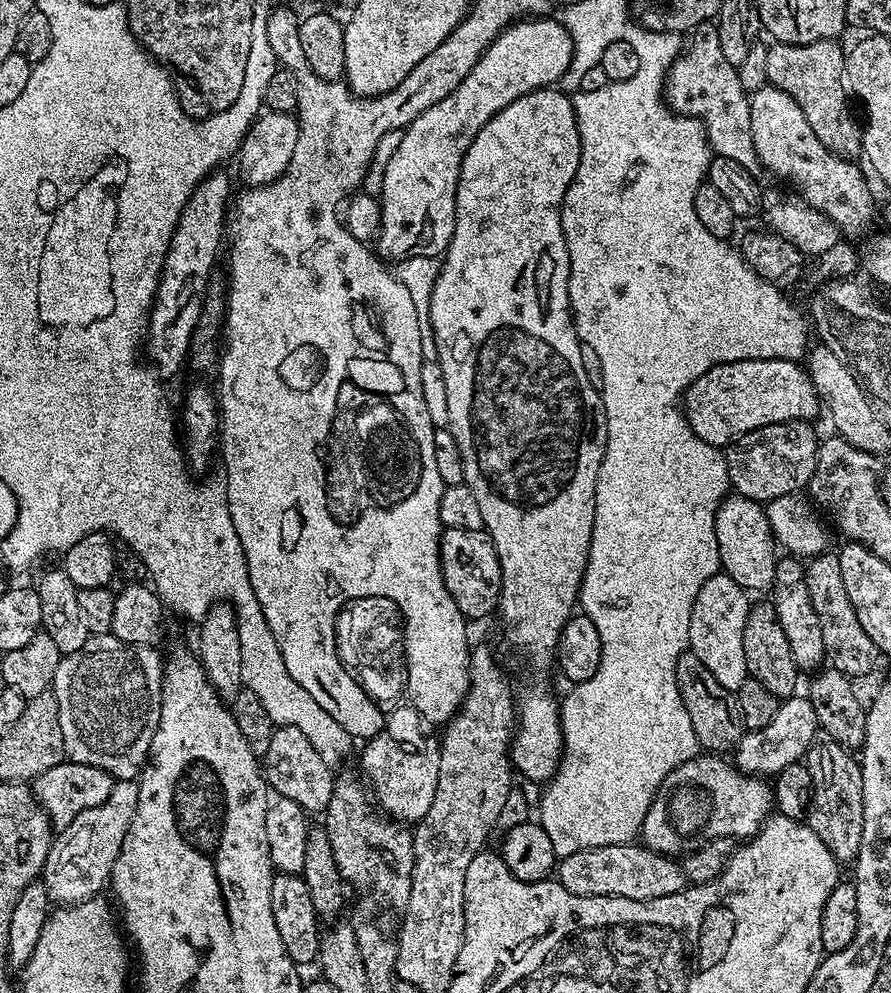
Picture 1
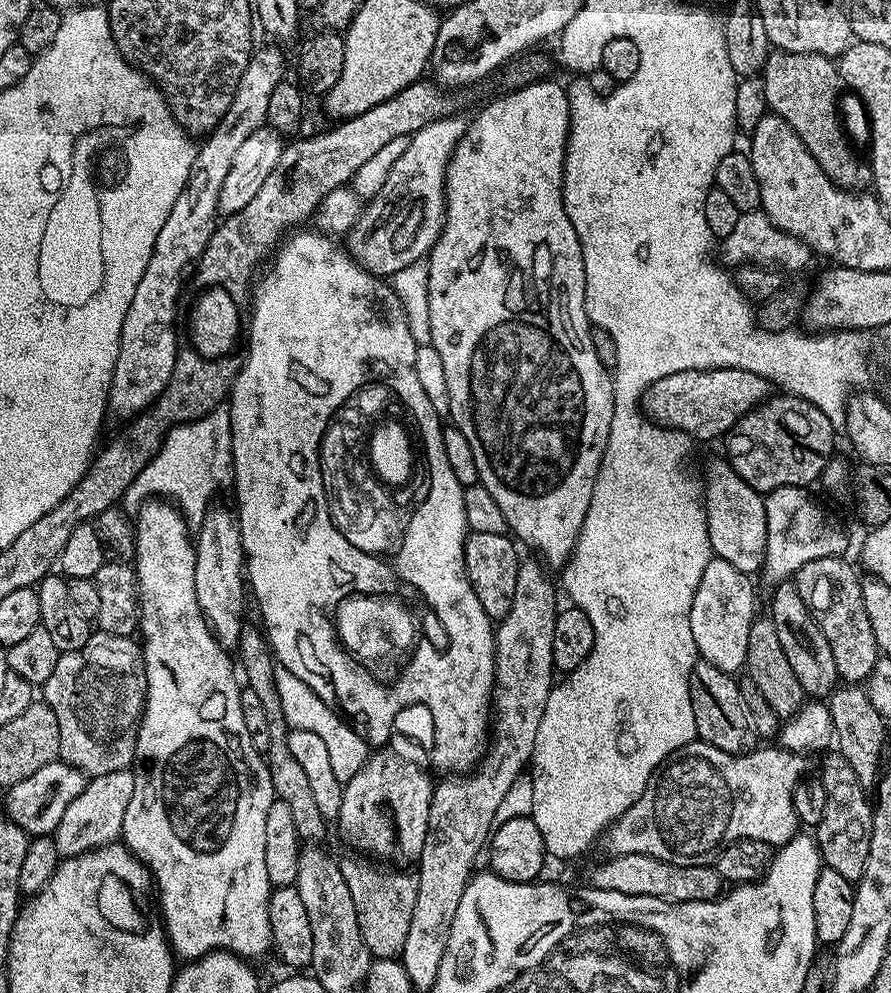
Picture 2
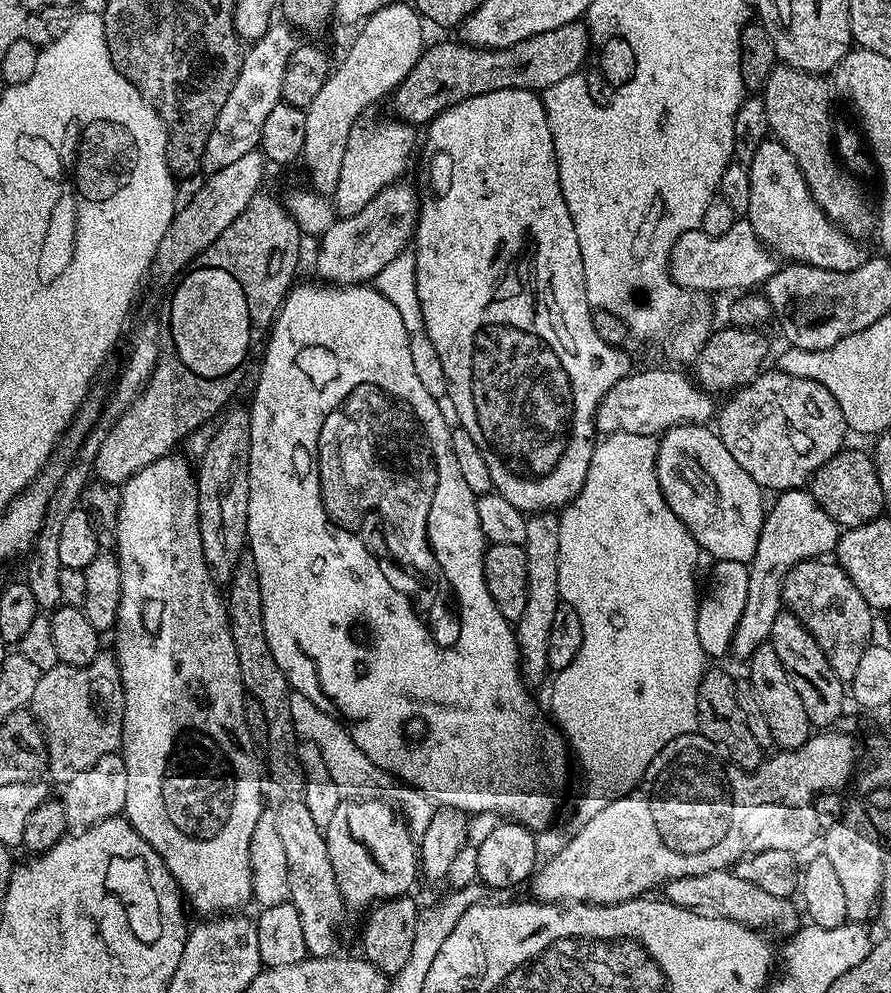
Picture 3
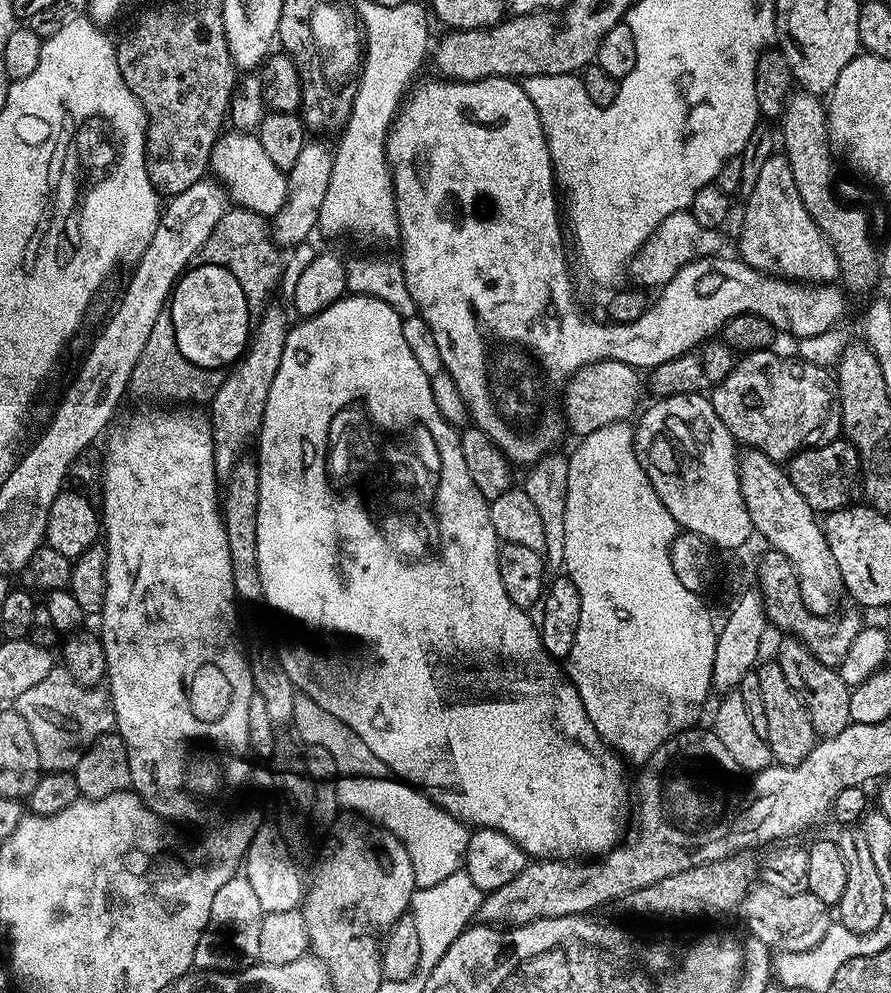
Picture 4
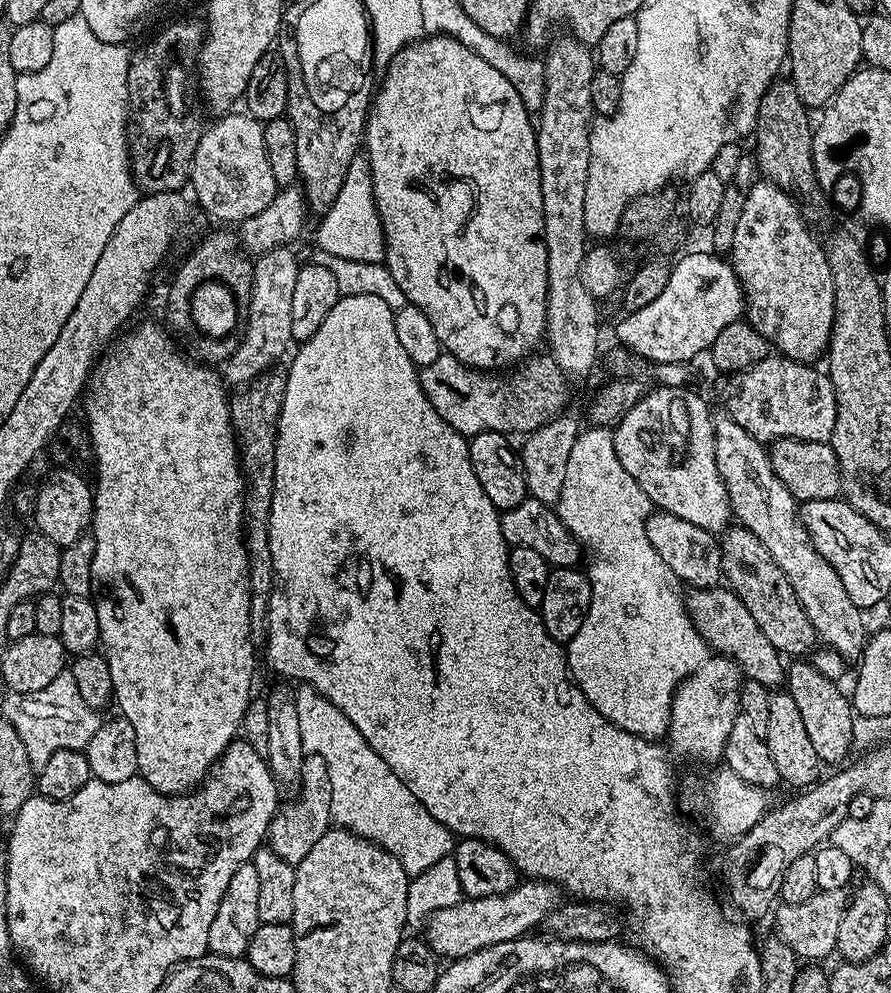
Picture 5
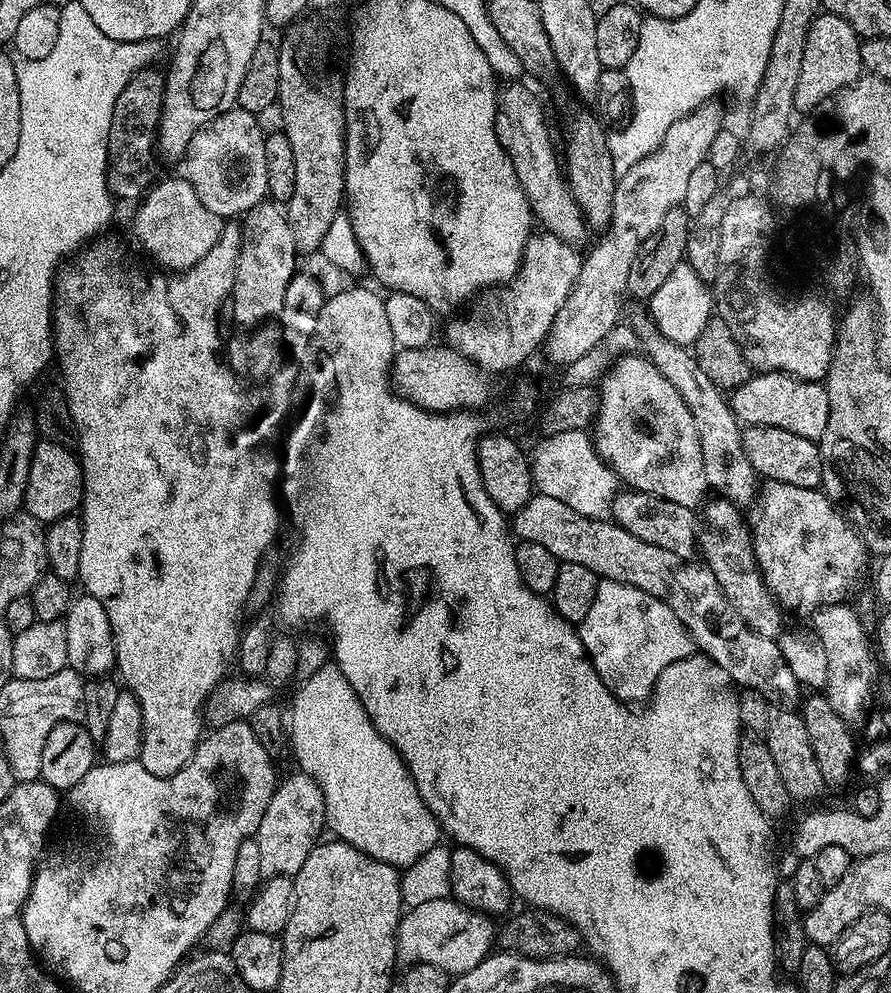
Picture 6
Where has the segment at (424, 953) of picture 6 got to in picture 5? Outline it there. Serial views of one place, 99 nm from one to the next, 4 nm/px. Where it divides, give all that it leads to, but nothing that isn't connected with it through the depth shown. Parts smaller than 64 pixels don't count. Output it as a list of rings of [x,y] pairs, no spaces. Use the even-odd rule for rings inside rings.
[[[525,879],[506,894],[490,894],[490,898],[463,898],[454,906],[439,909],[426,921],[426,939],[437,957],[451,962],[474,954],[498,942],[510,942],[527,936],[543,925],[550,914],[562,903],[561,889],[549,880]]]

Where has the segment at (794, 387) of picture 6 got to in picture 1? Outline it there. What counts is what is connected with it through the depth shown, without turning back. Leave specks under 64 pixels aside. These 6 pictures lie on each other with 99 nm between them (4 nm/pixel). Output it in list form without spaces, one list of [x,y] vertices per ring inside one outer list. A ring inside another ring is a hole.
[[[787,420],[781,424],[767,424],[747,432],[727,445],[728,478],[739,495],[767,502],[779,496],[790,496],[807,489],[814,474],[818,439],[811,423]]]

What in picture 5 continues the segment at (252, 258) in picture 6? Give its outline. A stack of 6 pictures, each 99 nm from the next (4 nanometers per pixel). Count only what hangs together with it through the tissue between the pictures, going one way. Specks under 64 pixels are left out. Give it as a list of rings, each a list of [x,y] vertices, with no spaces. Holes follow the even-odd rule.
[[[277,246],[255,257],[252,266],[252,297],[242,324],[244,337],[240,344],[238,340],[230,359],[223,365],[222,379],[225,385],[251,384],[257,376],[280,362],[288,344],[293,343],[294,286],[298,282],[301,265],[296,264],[296,256],[290,249],[288,246]]]

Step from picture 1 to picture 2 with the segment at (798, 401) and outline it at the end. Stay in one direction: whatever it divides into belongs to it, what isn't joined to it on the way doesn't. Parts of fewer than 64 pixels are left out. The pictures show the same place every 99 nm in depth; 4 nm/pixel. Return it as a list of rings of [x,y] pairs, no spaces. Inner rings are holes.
[[[711,368],[710,370],[682,370],[666,378],[658,378],[644,389],[642,408],[657,424],[685,432],[693,441],[716,440],[727,437],[737,422],[751,408],[764,403],[770,395],[769,377],[750,370]]]

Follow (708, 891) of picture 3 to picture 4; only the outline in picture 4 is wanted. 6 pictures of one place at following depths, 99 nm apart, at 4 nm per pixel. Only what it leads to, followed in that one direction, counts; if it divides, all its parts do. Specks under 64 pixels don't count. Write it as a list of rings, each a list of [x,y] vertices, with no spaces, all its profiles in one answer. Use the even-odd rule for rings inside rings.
[[[763,882],[748,891],[742,905],[744,924],[749,928],[747,931],[756,936],[758,942],[766,942],[766,946],[777,953],[806,951],[817,946],[830,925],[828,912],[829,905],[818,902],[818,898],[808,891],[789,896]]]

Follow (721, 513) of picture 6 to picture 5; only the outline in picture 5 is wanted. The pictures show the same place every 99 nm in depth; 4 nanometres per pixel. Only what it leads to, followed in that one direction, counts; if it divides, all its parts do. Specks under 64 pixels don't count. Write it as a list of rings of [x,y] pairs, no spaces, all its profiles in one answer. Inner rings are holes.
[[[739,526],[729,527],[719,541],[723,579],[744,603],[746,610],[750,610],[750,618],[758,622],[758,630],[766,634],[770,646],[788,658],[807,657],[817,647],[816,631],[810,618],[806,618],[806,610],[802,610],[798,602],[798,594],[794,594],[794,586],[790,586],[790,578],[782,574],[782,566],[774,562],[770,550],[766,550],[766,546],[754,538],[749,528]]]

